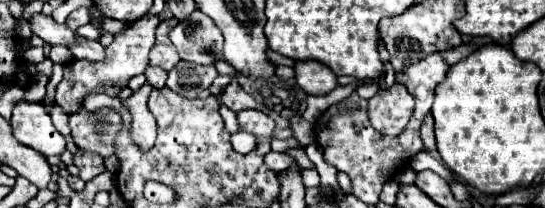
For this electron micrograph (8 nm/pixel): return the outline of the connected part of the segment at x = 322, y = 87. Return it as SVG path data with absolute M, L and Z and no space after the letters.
M317 60L295 62L295 80L297 84L313 96L329 94L337 86L337 76Z

